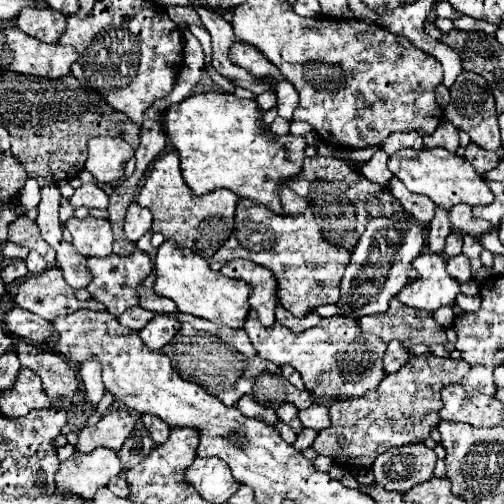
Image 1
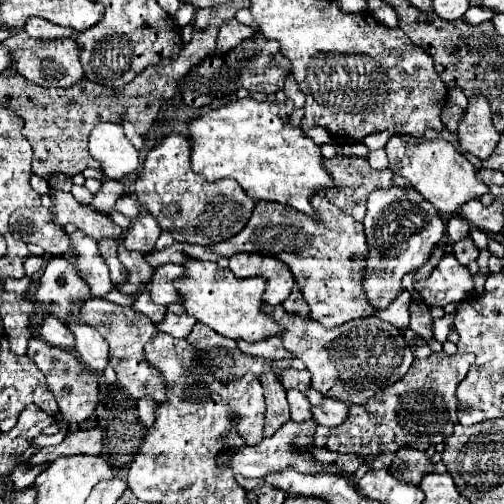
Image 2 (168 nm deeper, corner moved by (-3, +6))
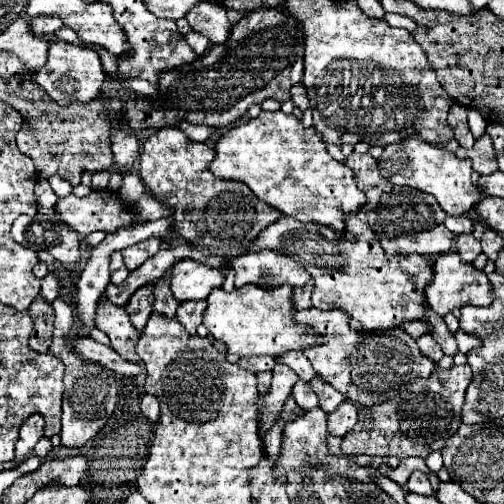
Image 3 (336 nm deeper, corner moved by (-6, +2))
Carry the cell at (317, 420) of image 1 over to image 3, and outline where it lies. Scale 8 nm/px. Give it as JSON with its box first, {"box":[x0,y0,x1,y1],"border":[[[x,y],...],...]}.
{"box":[328,402,358,436],"border":[[[342,402],[332,414],[328,414],[328,432],[332,436],[346,436],[358,422],[358,408],[352,402]]]}

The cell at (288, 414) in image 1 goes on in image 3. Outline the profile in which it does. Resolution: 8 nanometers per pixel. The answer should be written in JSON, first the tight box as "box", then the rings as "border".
{"box":[291,380,318,412],"border":[[[298,380],[298,382],[294,384],[291,396],[296,400],[296,404],[300,404],[300,406],[304,408],[304,412],[308,412],[308,410],[312,410],[312,408],[318,406],[318,396],[316,396],[316,392],[310,388],[310,384],[306,384],[306,382],[302,382],[302,380]]]}

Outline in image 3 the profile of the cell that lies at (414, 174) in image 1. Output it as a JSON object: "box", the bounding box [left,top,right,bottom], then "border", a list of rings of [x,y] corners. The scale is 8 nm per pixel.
{"box":[378,136,480,214],"border":[[[410,136],[398,144],[388,144],[378,158],[378,168],[382,178],[390,180],[394,186],[410,186],[432,194],[446,214],[466,214],[480,202],[480,194],[470,180],[470,160],[458,158],[454,152],[436,144],[428,144],[418,136]]]}

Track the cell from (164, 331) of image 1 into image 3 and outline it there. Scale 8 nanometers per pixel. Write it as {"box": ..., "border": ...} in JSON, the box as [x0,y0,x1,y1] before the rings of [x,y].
{"box":[176,300,206,334],"border":[[[206,300],[182,302],[182,304],[178,306],[176,318],[178,318],[178,322],[182,322],[182,326],[184,326],[190,334],[196,334],[196,328],[200,326],[200,320],[202,320],[204,310],[206,310]]]}

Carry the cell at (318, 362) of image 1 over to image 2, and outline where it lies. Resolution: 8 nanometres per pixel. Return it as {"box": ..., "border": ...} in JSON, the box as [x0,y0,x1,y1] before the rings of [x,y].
{"box":[275,312,413,404],"border":[[[287,312],[275,316],[281,328],[279,338],[285,350],[295,354],[311,372],[311,386],[327,398],[335,398],[347,404],[363,404],[375,392],[391,386],[411,366],[413,354],[403,342],[403,334],[375,316],[355,318],[343,326],[325,328],[319,322],[303,322]]]}

